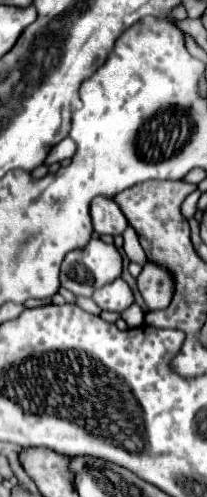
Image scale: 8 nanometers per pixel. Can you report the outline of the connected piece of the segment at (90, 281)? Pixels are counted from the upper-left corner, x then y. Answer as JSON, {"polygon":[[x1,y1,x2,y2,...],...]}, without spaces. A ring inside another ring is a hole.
{"polygon":[[90,239,90,243,84,249,70,251,64,257,60,269,60,287,72,291,74,295,92,297,96,289,104,287,106,283,112,283,114,279,120,277,120,273,122,273,122,255,118,253,118,249,114,245,106,245,100,239]]}

